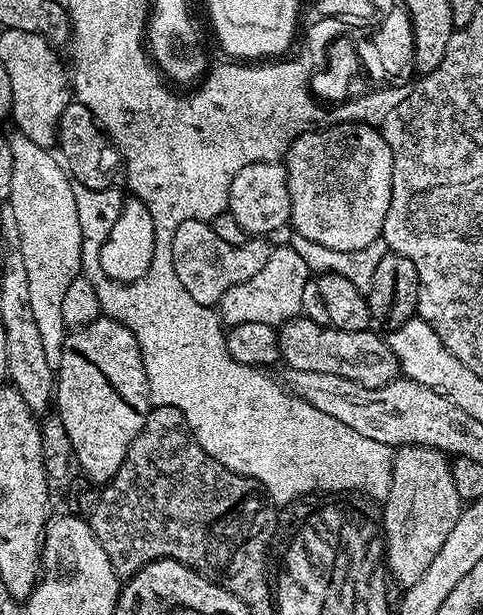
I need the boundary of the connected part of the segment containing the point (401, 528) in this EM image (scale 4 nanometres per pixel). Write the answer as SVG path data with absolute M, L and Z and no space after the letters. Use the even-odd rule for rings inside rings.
M427 445L401 446L394 453L392 483L384 508L382 523L380 521L384 534L384 564L393 580L395 577L402 587L408 587L428 571L464 508L452 479L447 454Z

